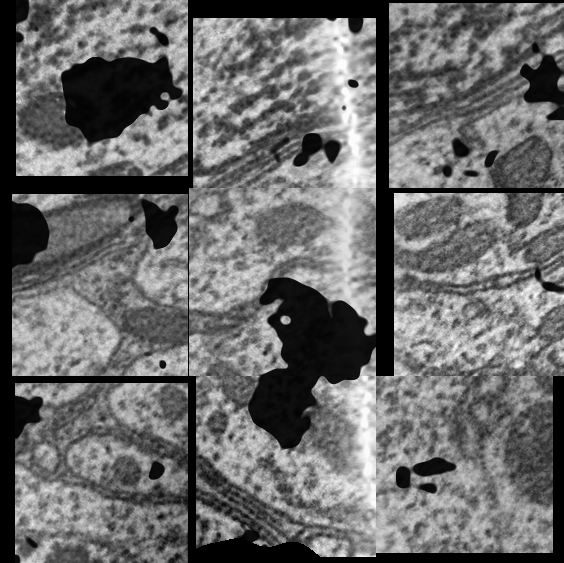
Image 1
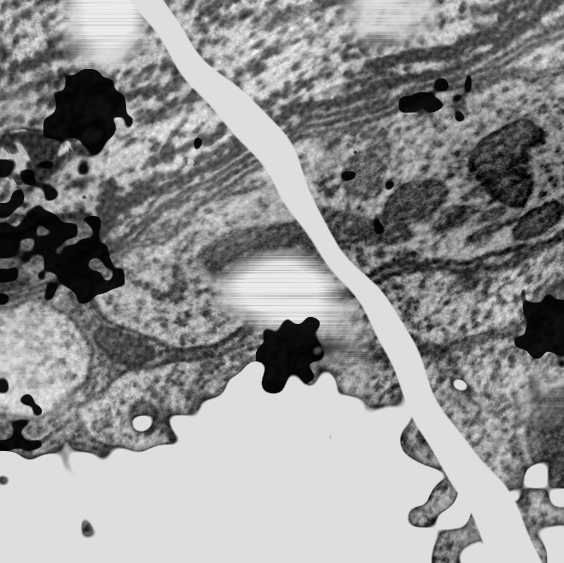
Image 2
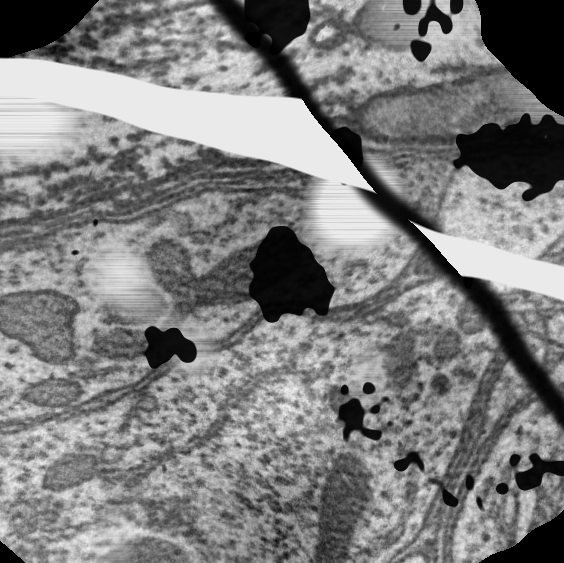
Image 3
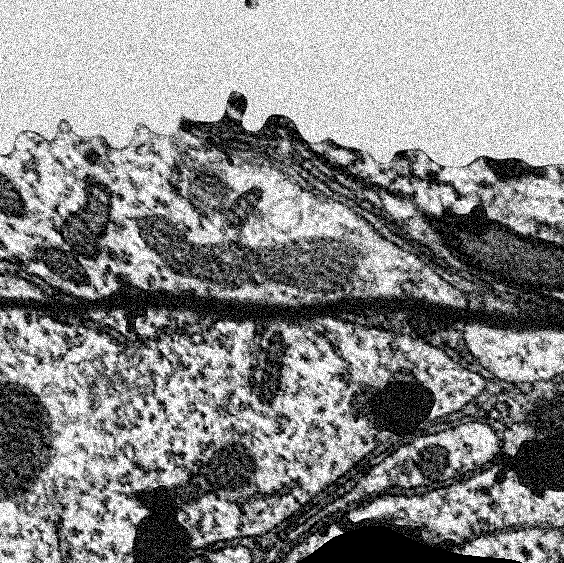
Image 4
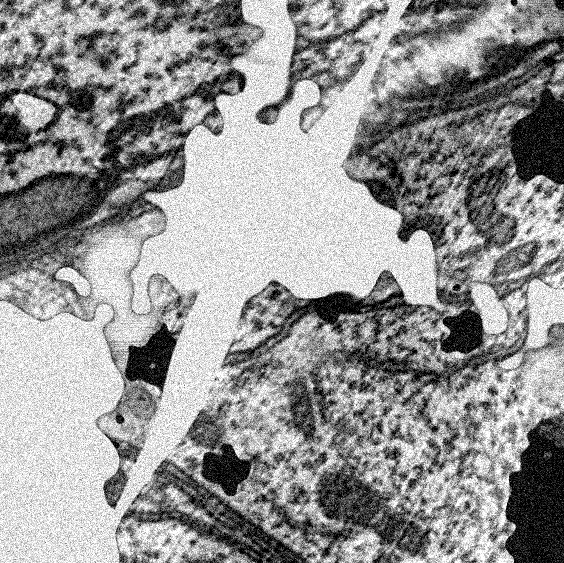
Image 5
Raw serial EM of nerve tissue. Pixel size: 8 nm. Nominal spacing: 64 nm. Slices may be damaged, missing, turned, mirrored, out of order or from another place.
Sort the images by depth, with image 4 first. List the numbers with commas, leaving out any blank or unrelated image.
4, 5, 2, 3, 1

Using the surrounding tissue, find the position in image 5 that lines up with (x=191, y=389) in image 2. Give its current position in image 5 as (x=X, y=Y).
(x=222, y=393)

